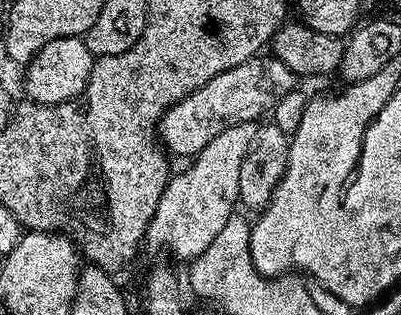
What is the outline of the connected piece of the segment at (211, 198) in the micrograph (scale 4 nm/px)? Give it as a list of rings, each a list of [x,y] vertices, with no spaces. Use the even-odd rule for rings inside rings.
[[[253,122],[232,125],[224,129],[224,133],[212,137],[212,141],[204,145],[199,155],[193,156],[186,171],[177,172],[167,179],[160,203],[156,205],[156,211],[146,230],[144,243],[147,248],[167,247],[176,258],[193,261],[204,249],[208,249],[208,245],[212,245],[212,240],[219,235],[220,229],[224,229],[224,225],[228,225],[228,221],[235,214],[234,206],[239,206],[240,164],[244,161],[248,149],[254,144],[258,128],[259,124]]]

